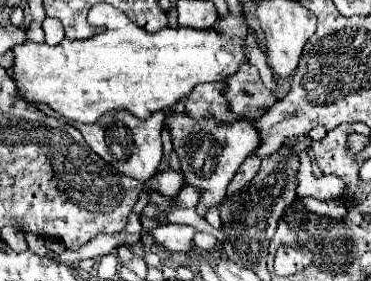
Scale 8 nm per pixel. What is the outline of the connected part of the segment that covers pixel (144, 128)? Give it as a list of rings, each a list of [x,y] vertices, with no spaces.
[[[117,111],[117,113],[107,113],[95,123],[75,123],[75,127],[83,133],[87,145],[101,155],[107,163],[111,163],[117,171],[121,171],[127,177],[133,179],[149,179],[155,175],[157,165],[163,157],[163,147],[161,147],[161,129],[163,129],[163,119],[165,113],[153,113],[153,117],[141,121],[133,117],[131,113]]]

